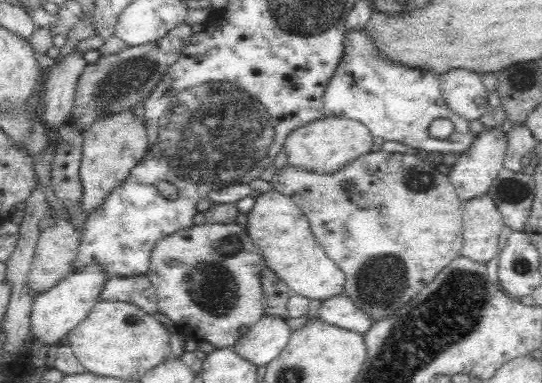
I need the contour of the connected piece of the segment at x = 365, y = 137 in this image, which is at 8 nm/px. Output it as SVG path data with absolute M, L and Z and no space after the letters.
M325 116L291 132L284 148L289 165L305 168L313 173L328 174L339 171L357 157L371 153L371 145L373 136L370 129L360 121Z

